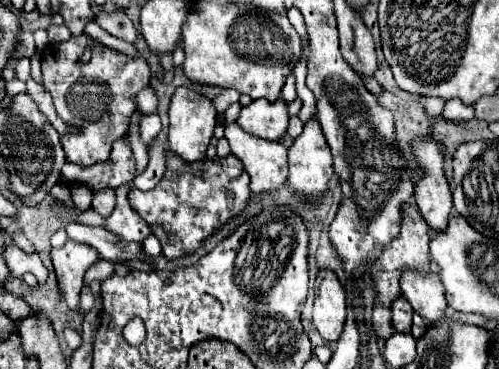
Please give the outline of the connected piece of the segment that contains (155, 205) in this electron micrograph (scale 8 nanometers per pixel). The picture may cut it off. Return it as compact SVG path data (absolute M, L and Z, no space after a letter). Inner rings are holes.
M167 152L165 158L167 168L159 184L149 192L131 188L129 204L159 238L163 256L173 260L195 252L209 234L219 230L229 218L241 214L247 206L251 190L247 172L243 172L243 166L231 154L227 158L205 158L195 164L187 164L173 152Z

